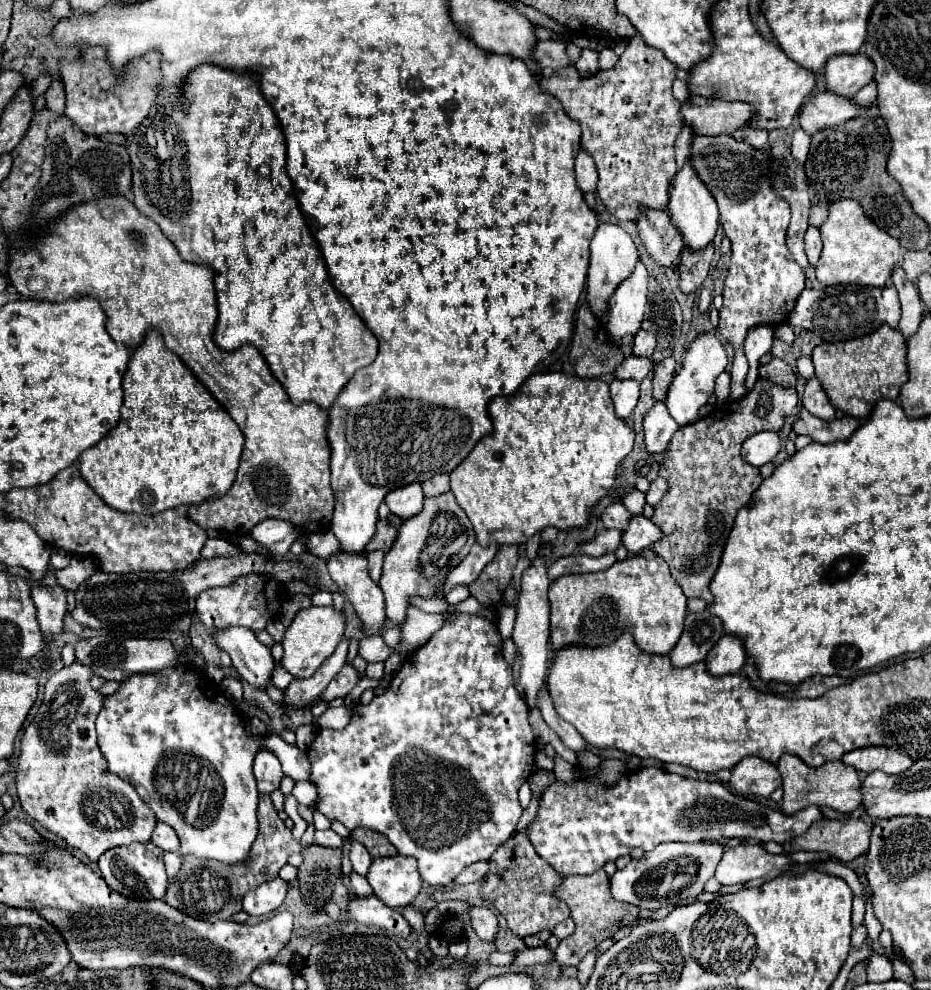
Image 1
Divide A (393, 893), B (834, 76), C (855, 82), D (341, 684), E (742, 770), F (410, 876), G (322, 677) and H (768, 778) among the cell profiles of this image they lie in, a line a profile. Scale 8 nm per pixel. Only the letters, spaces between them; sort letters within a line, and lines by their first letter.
A F
B C
D
E H
G

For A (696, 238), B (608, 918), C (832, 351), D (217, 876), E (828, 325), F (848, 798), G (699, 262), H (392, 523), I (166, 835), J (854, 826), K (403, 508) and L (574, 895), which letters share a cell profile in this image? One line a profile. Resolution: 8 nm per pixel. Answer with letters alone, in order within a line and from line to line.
A
B L
C
D
E
F
G
H
I
J
K

